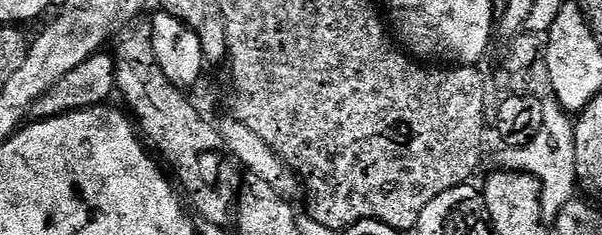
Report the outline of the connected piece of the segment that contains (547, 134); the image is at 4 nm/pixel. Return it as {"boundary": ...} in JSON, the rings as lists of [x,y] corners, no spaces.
{"boundary":[[[554,99],[543,102],[542,125],[534,140],[527,143],[525,147],[507,149],[502,153],[504,168],[534,175],[538,179],[544,216],[553,217],[576,196],[579,186],[576,177],[574,124],[572,118]]]}

